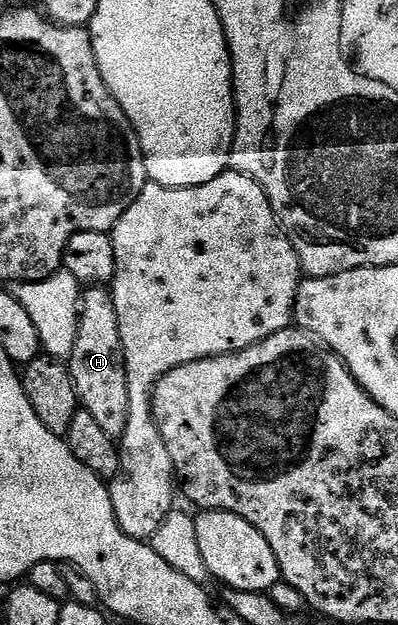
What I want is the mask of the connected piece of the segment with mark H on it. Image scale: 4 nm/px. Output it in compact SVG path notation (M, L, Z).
M93 285L84 292L79 333L67 366L77 390L80 410L91 413L107 437L114 441L122 439L127 429L127 373L119 337L119 317L115 317L113 296L104 286Z

